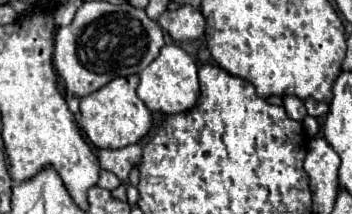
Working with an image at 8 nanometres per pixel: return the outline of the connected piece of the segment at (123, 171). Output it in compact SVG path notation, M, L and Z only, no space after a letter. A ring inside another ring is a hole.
M138 144L124 146L118 150L98 150L98 162L104 170L114 172L124 184L128 182L130 170L140 162L142 148Z

